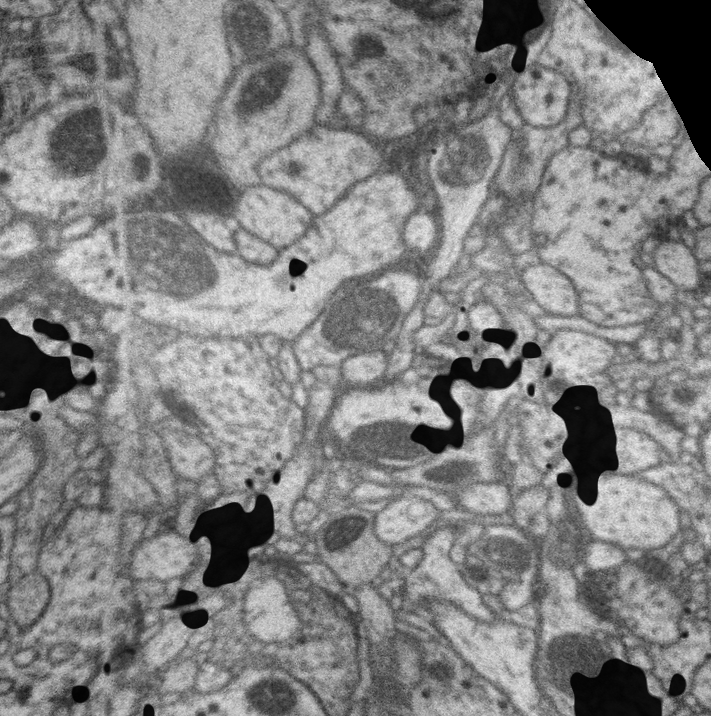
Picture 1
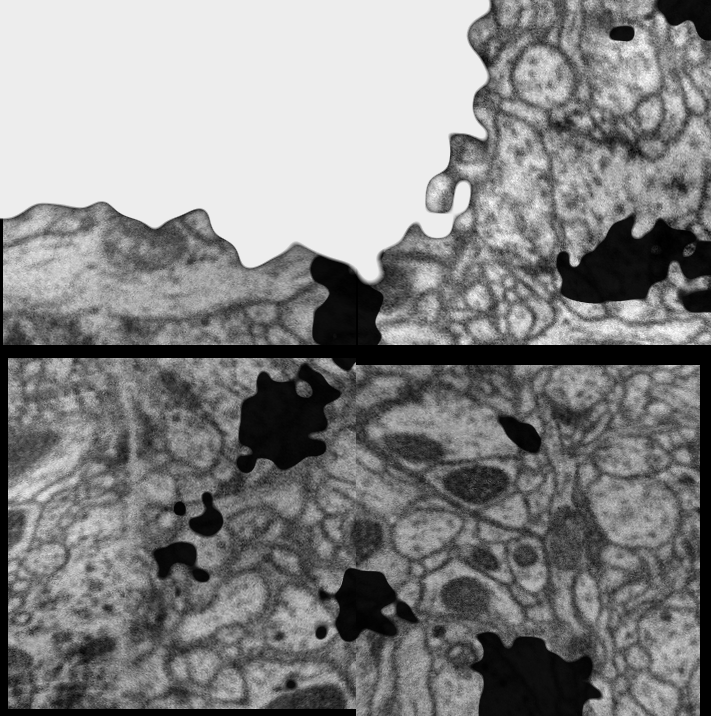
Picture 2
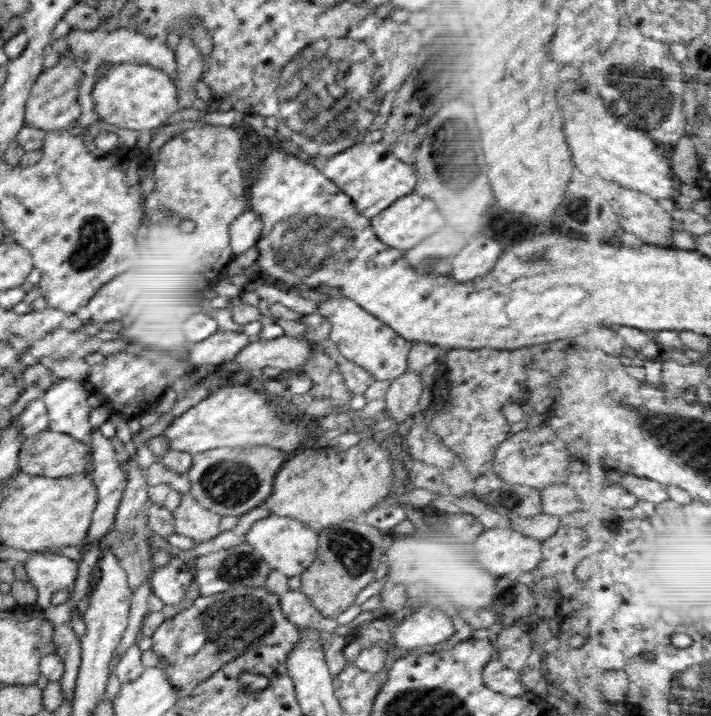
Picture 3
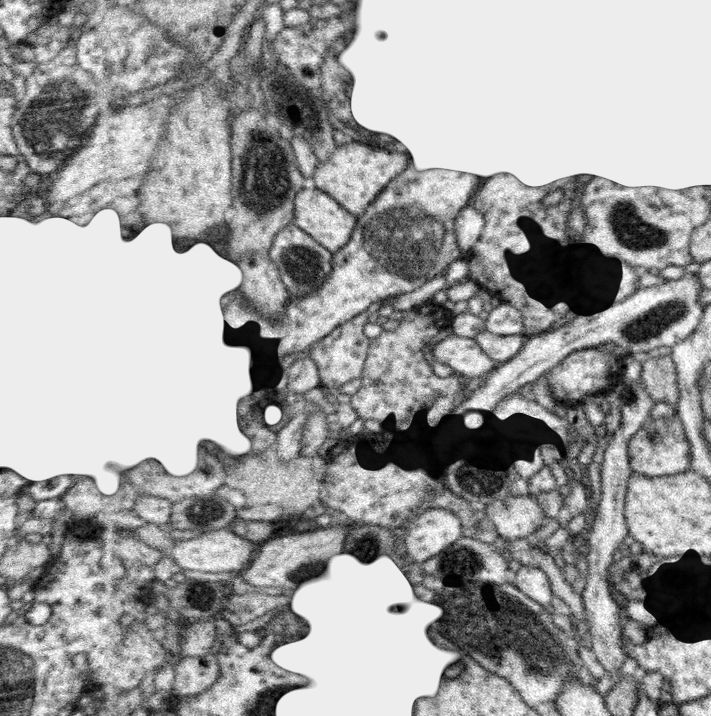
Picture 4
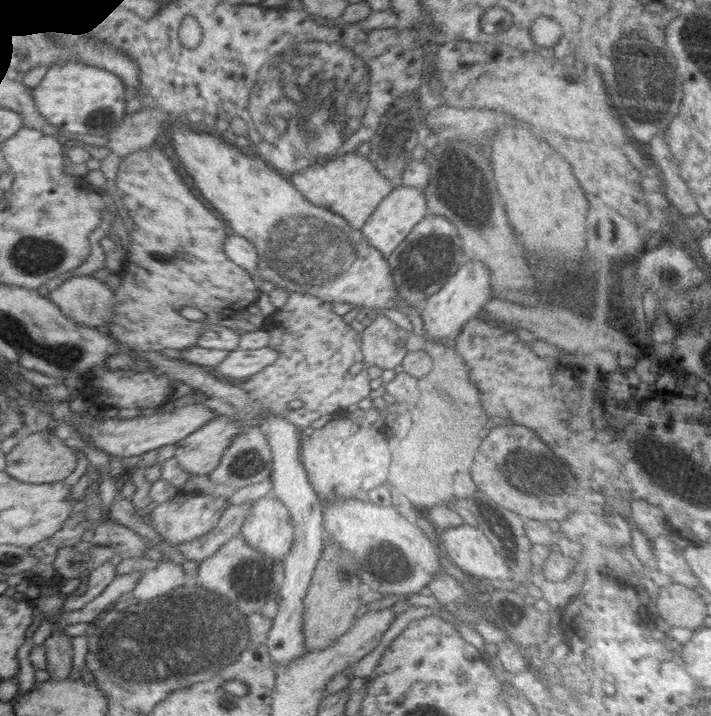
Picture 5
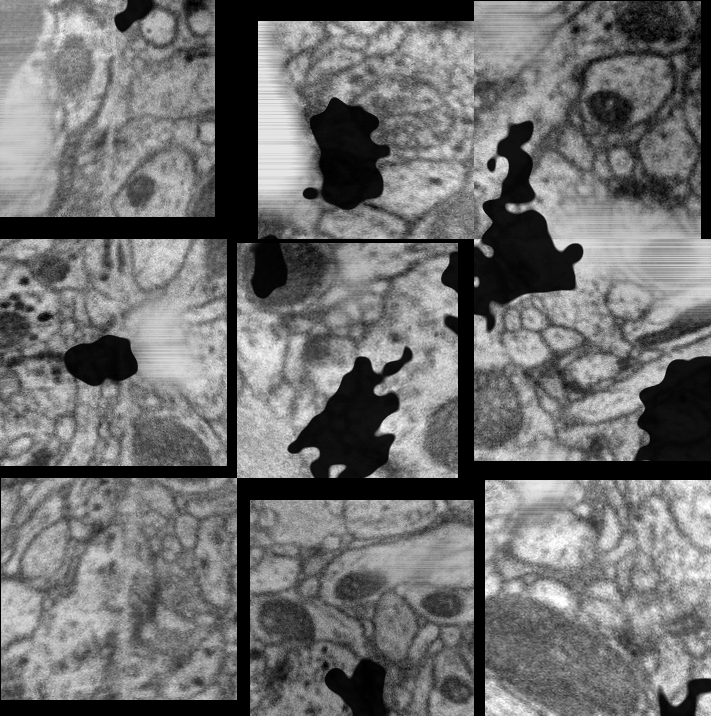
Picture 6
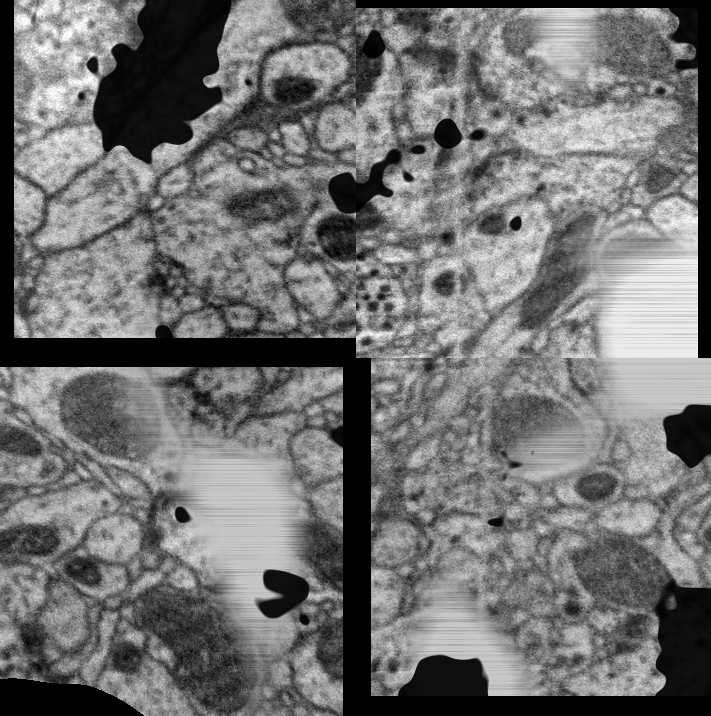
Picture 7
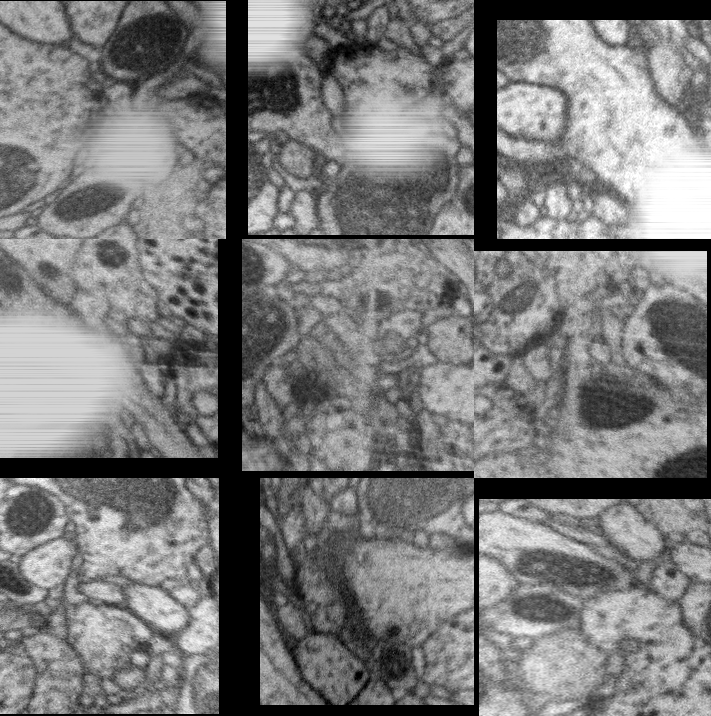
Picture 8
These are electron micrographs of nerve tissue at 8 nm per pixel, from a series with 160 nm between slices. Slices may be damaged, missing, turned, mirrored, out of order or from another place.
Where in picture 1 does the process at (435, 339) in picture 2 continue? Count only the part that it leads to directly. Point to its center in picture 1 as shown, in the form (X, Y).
(368, 367)

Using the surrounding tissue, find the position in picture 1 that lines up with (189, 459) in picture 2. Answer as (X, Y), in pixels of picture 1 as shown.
(182, 476)

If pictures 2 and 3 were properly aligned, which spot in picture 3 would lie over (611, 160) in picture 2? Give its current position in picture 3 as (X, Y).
(87, 169)

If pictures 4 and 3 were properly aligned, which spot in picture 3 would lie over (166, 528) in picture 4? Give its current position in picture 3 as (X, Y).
(539, 527)

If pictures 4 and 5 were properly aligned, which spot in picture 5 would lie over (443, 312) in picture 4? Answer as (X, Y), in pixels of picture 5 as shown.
(287, 323)

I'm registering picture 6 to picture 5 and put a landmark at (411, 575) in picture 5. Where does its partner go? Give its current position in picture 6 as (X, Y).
(322, 601)

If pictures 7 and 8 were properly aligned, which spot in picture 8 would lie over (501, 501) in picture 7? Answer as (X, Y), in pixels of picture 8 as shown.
(355, 284)

